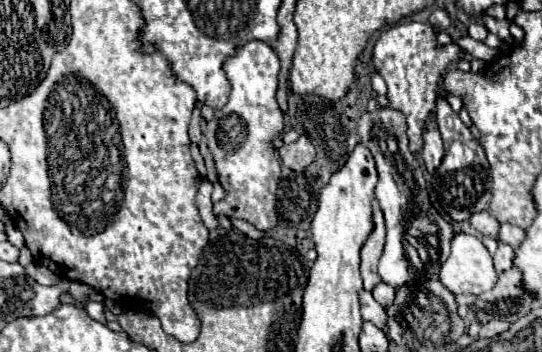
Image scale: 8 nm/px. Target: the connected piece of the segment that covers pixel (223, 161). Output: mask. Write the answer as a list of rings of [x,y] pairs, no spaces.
[[[249,41],[235,49],[223,63],[223,71],[231,85],[229,101],[215,111],[207,123],[207,145],[215,157],[219,183],[225,187],[227,197],[215,203],[215,215],[245,219],[259,231],[277,225],[277,185],[281,179],[281,163],[271,145],[273,137],[283,131],[283,113],[277,105],[277,75],[279,57],[265,41]]]

